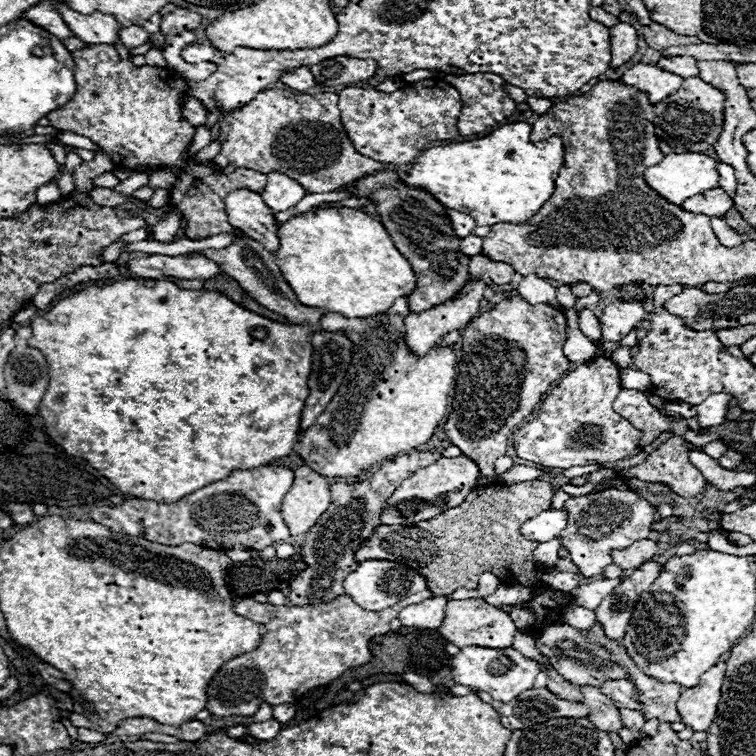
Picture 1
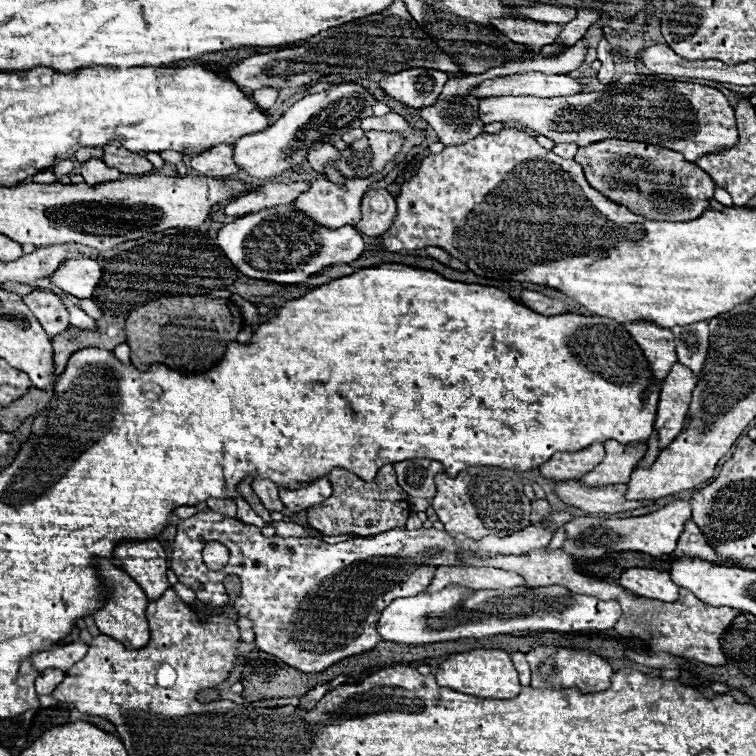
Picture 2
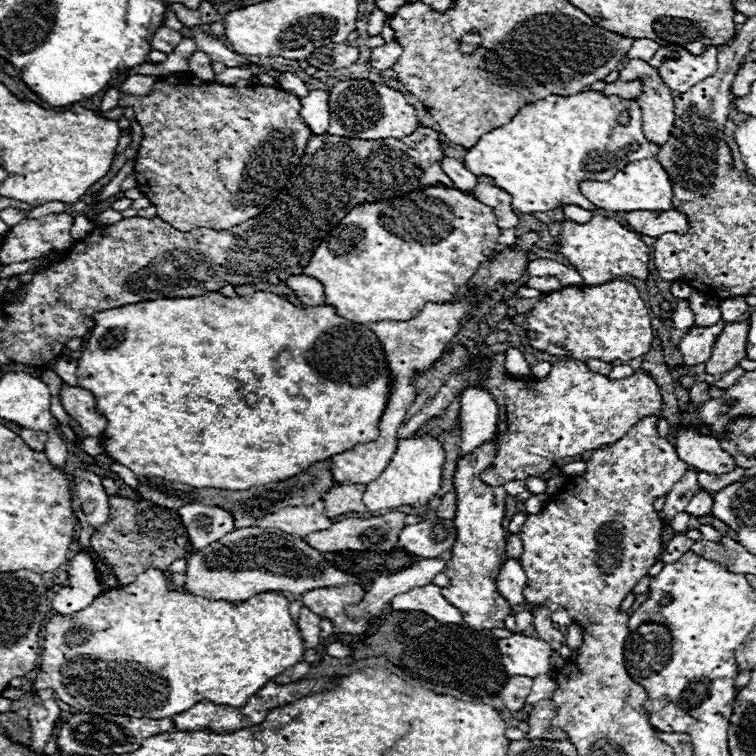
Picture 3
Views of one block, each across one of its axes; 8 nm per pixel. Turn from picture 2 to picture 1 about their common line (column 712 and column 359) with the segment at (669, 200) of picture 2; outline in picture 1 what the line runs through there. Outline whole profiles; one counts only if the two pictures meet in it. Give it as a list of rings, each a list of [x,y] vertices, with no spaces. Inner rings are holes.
[[[394,172],[370,174],[350,188],[366,200],[374,202],[362,210],[380,218],[390,238],[396,242],[396,248],[404,254],[404,258],[408,258],[408,262],[412,262],[412,270],[416,270],[416,290],[408,294],[410,310],[424,312],[436,304],[454,298],[460,292],[460,288],[470,280],[470,258],[464,252],[460,252],[460,238],[454,234],[448,218],[444,216],[444,206],[440,206],[424,190],[402,186]]]

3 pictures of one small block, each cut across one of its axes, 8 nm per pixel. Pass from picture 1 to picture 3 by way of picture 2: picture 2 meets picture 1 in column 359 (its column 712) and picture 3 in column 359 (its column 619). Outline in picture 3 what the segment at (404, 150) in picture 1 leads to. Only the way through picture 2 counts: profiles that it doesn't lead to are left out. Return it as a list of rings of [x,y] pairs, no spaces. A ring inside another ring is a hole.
[[[344,80],[330,90],[330,128],[332,136],[378,140],[378,138],[402,138],[414,134],[420,124],[416,110],[406,102],[406,98],[384,84],[374,84],[368,80]]]

